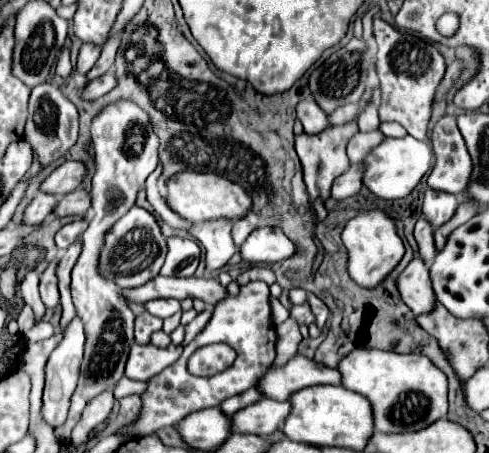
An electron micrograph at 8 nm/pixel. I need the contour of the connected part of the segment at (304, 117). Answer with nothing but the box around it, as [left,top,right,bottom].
[297,100,331,134]

